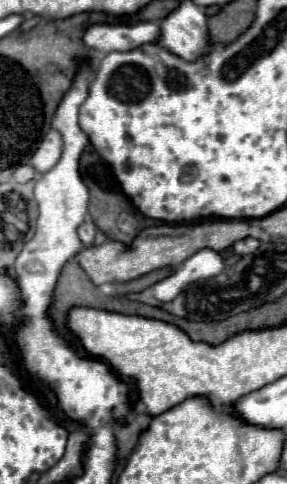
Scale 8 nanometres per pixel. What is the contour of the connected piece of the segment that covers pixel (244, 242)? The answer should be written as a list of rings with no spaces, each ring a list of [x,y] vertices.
[[[242,238],[242,240],[238,240],[234,244],[234,252],[240,254],[240,256],[244,256],[244,254],[252,254],[258,246],[260,246],[258,240],[254,240],[254,238]]]

